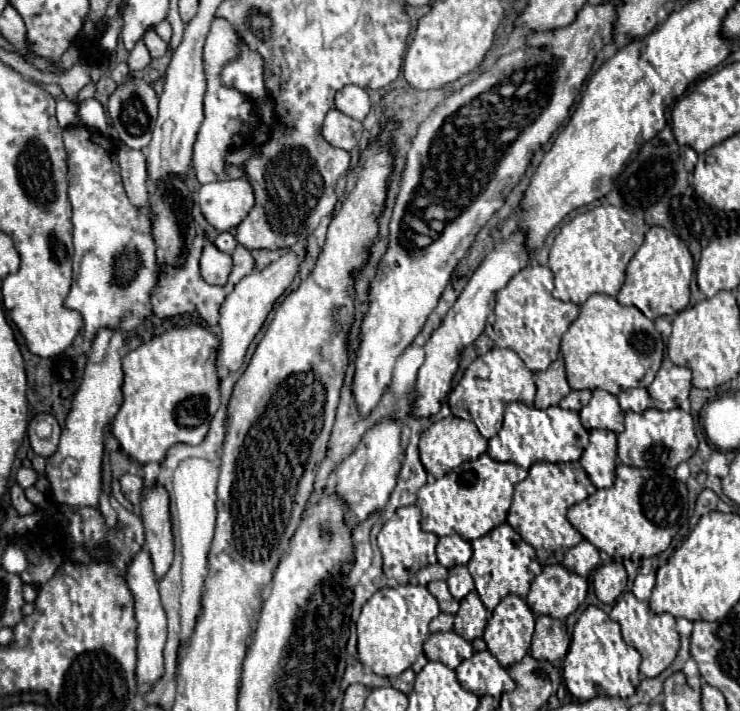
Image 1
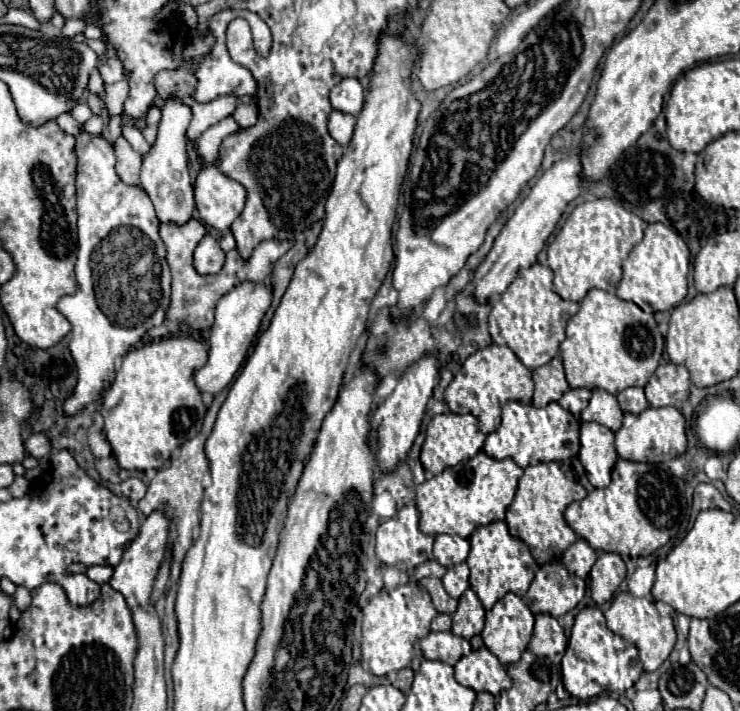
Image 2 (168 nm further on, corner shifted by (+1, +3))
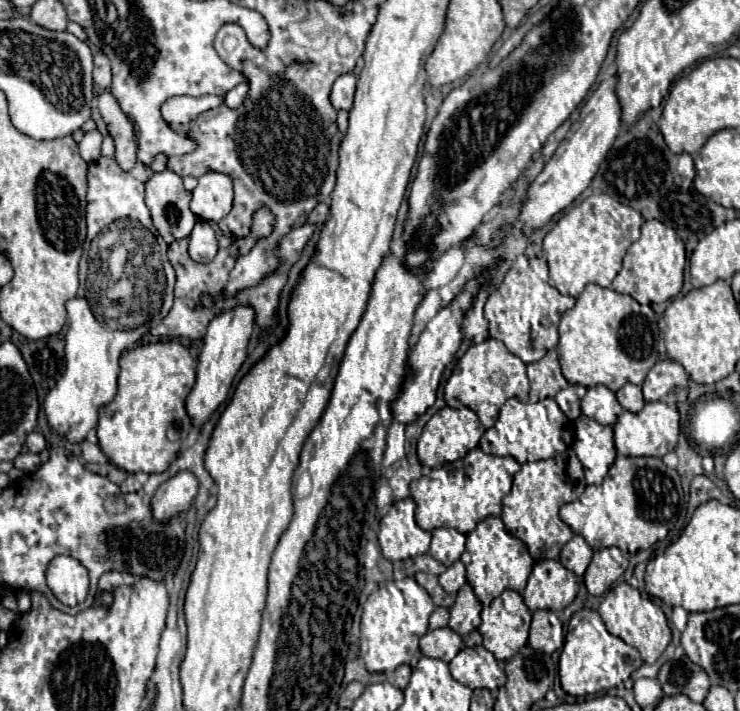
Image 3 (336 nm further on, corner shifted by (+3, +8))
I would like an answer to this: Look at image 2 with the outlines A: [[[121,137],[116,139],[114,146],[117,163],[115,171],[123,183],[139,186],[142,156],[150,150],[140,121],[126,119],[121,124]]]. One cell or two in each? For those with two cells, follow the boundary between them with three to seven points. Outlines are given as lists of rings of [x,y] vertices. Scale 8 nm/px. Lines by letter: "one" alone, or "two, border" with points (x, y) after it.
A: two, border (121, 136), (130, 145), (141, 156)

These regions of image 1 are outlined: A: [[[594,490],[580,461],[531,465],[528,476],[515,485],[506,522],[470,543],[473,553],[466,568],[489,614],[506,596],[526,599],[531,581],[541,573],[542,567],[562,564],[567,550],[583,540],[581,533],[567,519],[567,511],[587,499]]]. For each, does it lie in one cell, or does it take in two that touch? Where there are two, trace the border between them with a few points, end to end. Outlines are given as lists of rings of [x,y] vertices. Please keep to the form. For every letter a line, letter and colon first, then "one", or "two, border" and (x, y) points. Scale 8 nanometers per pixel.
A: two, border (506, 522), (532, 547), (536, 560), (541, 567)

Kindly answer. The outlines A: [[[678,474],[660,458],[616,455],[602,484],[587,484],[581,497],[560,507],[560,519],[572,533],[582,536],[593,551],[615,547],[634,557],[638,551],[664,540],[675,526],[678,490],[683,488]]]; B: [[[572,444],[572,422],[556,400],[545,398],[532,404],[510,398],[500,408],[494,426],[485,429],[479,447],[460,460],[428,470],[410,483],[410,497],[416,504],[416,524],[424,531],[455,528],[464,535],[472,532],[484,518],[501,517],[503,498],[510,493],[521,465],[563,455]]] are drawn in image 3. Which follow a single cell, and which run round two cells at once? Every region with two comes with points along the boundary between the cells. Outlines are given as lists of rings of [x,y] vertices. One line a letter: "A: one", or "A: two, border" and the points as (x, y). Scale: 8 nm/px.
A: one
B: two, border (479, 446), (486, 453), (501, 456), (510, 455), (521, 464)

